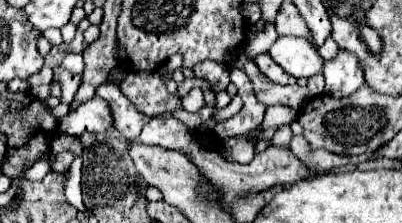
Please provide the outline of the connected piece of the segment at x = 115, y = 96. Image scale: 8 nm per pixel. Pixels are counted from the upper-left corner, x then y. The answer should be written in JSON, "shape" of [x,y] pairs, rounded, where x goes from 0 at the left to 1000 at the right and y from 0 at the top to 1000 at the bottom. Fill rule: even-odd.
{"shape":[[[254,372],[244,399],[239,399],[239,426],[254,435],[259,453],[269,453],[274,489],[279,489],[279,516],[284,516],[284,570],[318,623],[318,632],[338,632],[353,570],[368,552],[368,516],[353,516],[323,453],[318,435],[303,426],[299,390],[294,381],[279,381],[279,372]]]}

